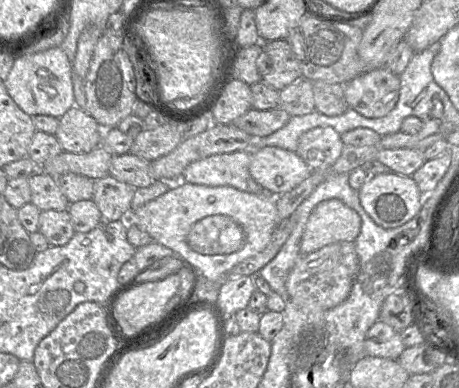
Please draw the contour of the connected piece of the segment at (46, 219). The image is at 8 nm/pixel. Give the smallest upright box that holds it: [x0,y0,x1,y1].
[39,210,75,246]

